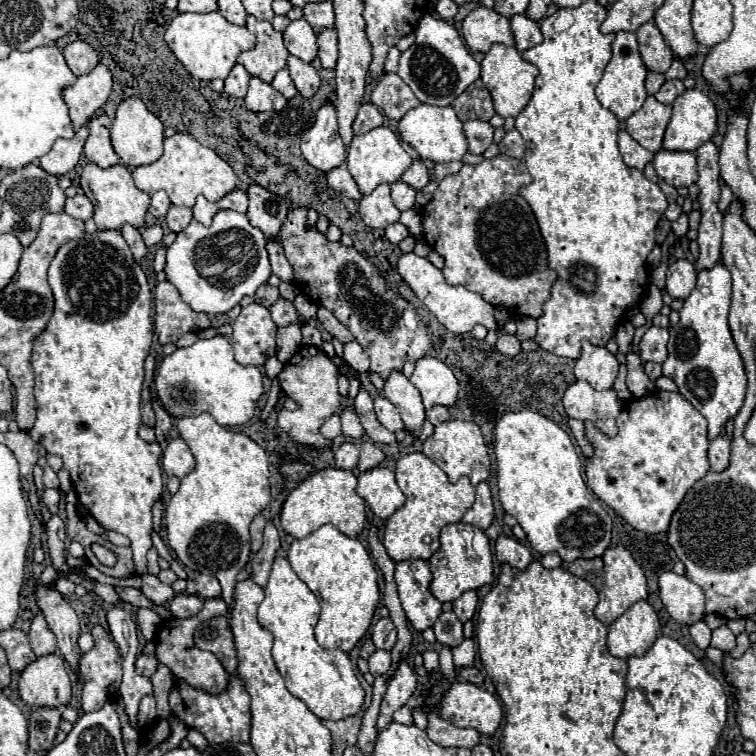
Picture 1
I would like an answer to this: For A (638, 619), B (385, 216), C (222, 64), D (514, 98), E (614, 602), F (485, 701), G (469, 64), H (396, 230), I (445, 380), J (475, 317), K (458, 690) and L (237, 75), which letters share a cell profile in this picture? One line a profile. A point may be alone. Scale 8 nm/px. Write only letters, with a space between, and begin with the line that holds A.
A
B
C
D
E
F K
G
H
I
J
L

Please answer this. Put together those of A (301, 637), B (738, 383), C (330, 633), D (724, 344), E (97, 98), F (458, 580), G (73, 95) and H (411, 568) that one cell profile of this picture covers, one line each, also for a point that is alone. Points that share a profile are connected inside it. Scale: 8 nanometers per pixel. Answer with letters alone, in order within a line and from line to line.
A
B D
C
E G
F
H

